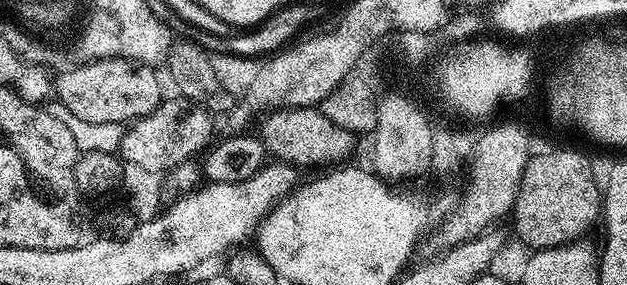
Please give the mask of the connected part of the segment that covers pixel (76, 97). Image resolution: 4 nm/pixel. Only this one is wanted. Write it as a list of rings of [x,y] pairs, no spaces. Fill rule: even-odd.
[[[106,58],[84,65],[75,65],[69,69],[55,79],[55,97],[64,107],[69,108],[74,116],[80,117],[83,121],[89,121],[90,124],[130,124],[151,114],[160,106],[164,98],[160,82],[155,74],[157,71],[149,65],[137,64],[123,58]]]

